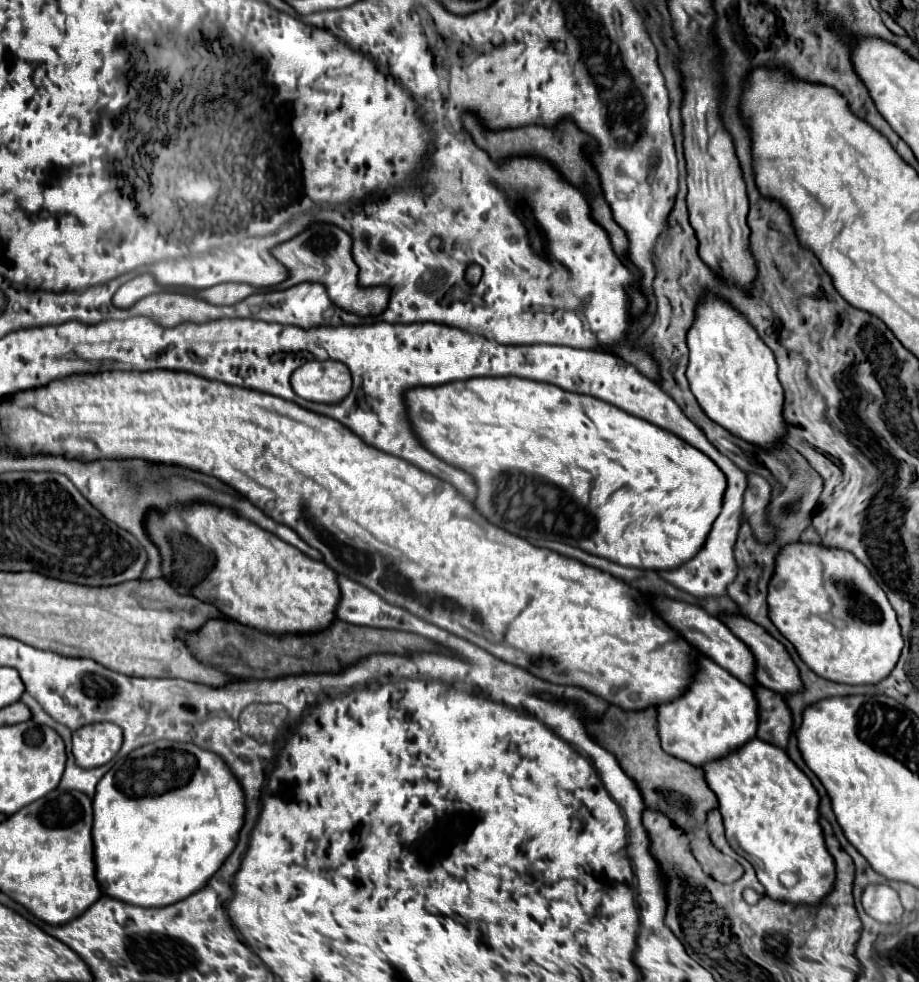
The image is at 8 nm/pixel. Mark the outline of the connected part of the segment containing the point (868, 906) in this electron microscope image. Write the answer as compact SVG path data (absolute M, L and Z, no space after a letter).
M873 883L863 889L861 895L863 909L881 923L899 923L903 915L903 907L897 891L893 891L885 883Z

